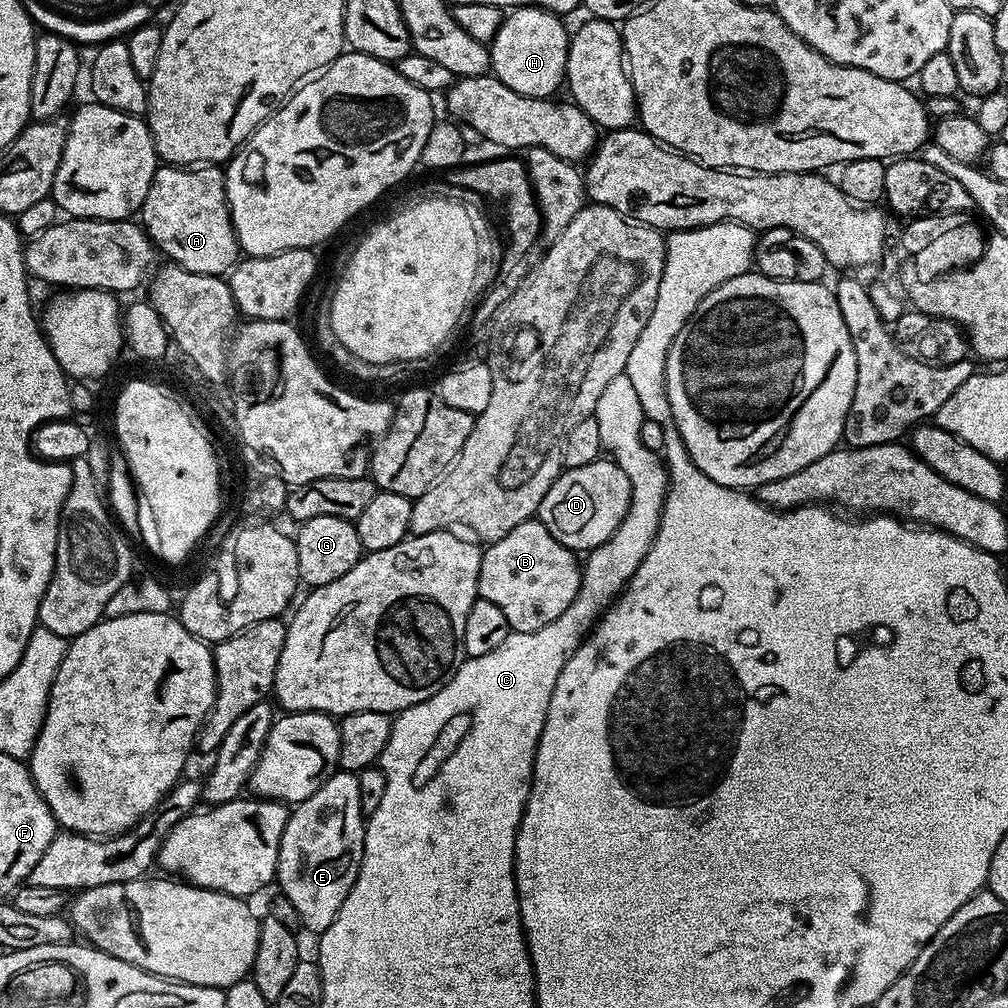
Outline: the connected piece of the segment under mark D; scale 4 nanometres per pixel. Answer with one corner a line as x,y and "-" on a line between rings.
601,458
586,466
564,468
560,477
550,486
550,490
546,490
546,498
542,498
538,518
544,523
546,530
550,530
550,534
554,534
558,542
562,542
562,546
577,554
587,554
602,546
602,542
606,542
606,538
610,538
610,534
618,530
622,518
626,518
626,510
631,501
630,478
626,478
624,471
611,458

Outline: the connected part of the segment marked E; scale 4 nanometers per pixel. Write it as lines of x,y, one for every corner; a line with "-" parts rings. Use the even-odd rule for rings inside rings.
337,770
325,779
324,783
318,786
318,790
314,790
314,794
310,794
310,798
306,798
300,804
295,805
288,813
288,821
286,822
286,830
282,830
282,842
278,846
278,866
276,867
276,880
280,884
279,891
293,903
295,910
298,912
298,918
301,925
305,929
307,927
313,934
325,932
332,925
334,918
338,914
338,910
342,906
342,902
346,902
346,894
350,894
350,890
354,886
354,882
358,878
358,870
362,862
362,854
364,853
364,826
366,817
360,811
360,803
358,802
358,778
354,772
346,772

